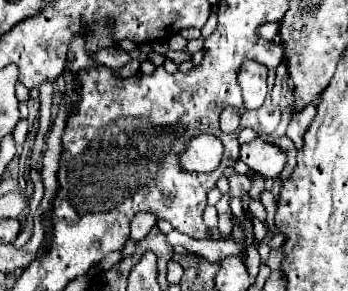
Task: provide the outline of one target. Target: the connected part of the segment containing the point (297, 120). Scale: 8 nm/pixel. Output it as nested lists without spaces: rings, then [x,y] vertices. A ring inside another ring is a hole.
[[[306,105],[300,113],[292,113],[292,121],[288,125],[288,133],[286,135],[292,139],[292,143],[296,145],[296,149],[302,147],[302,137],[306,133],[308,125],[312,123],[314,115],[316,115],[316,107],[314,105]]]

